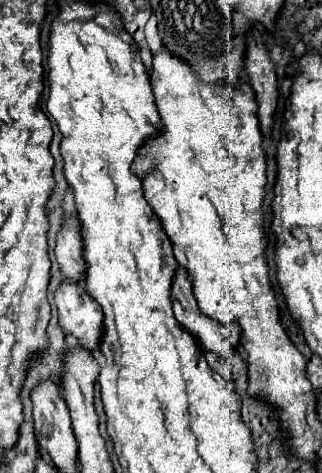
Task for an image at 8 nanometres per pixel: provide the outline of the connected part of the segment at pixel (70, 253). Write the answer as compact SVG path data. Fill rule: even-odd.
M65 215L63 229L57 235L55 257L61 265L63 275L73 283L85 281L85 261L83 261L83 239L79 237L73 221Z

